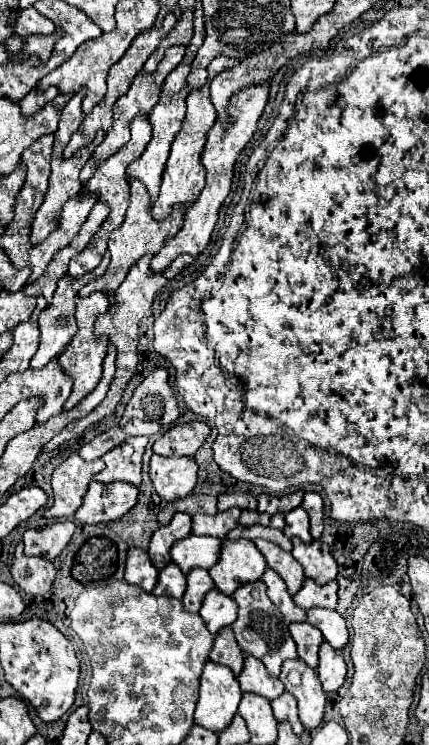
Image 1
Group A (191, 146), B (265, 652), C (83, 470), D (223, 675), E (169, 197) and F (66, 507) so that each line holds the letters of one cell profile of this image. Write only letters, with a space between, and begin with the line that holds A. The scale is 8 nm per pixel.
A E
B
C F
D

